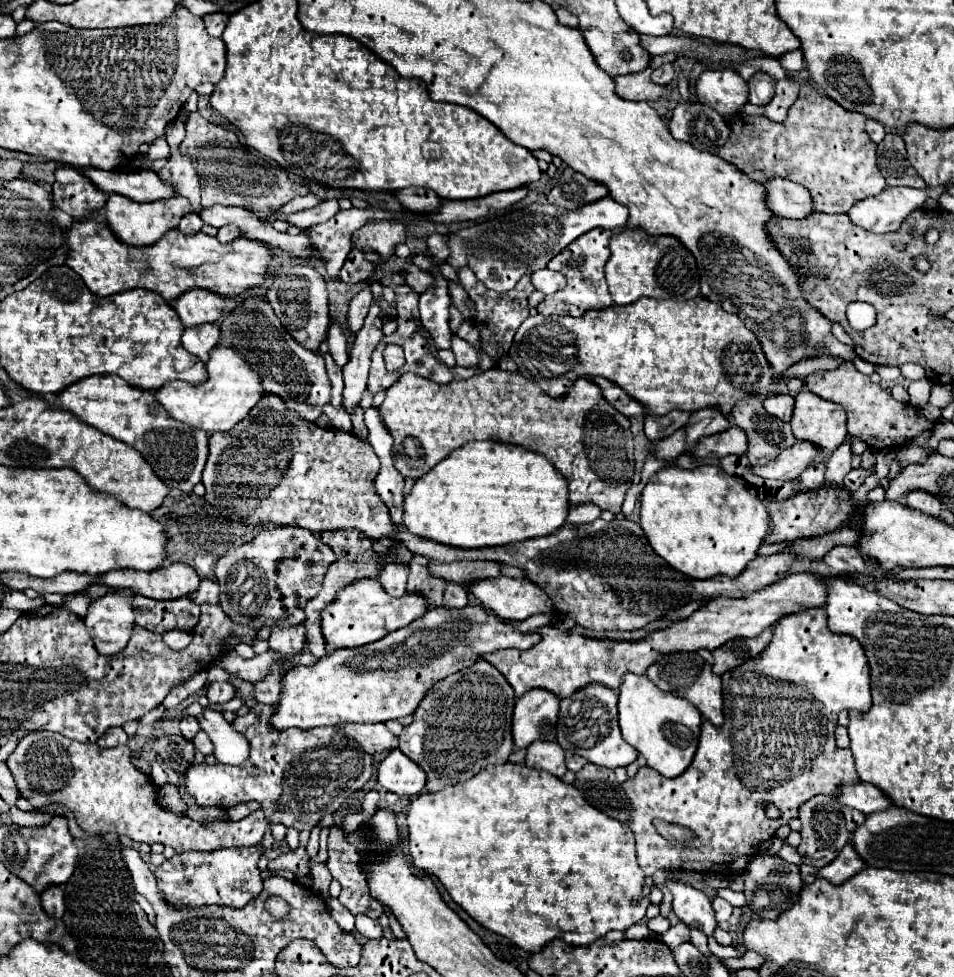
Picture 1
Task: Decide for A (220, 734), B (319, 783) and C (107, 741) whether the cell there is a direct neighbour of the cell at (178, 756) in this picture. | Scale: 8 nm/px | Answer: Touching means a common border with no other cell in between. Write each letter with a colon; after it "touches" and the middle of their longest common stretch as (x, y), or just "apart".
A: apart
B: touches (186, 770)
C: apart

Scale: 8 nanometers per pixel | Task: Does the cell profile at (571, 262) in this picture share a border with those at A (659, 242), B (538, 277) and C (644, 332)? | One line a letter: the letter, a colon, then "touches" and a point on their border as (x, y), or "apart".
A: touches (604, 269)
B: touches (560, 274)
C: touches (572, 315)

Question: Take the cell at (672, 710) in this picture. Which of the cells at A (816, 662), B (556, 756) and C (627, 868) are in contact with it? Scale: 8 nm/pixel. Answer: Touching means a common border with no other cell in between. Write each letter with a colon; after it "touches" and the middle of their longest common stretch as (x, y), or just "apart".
A: touches (687, 766)
B: apart
C: apart

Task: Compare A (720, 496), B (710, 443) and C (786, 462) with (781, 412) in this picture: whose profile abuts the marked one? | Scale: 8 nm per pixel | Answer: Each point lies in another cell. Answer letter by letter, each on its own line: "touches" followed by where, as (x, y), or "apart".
A: apart
B: apart
C: apart

